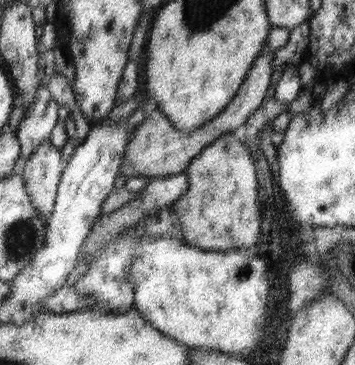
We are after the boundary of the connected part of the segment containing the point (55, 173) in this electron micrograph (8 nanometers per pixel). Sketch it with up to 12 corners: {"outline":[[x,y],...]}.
{"outline":[[53,139],[25,164],[23,180],[45,221],[68,162]]}

